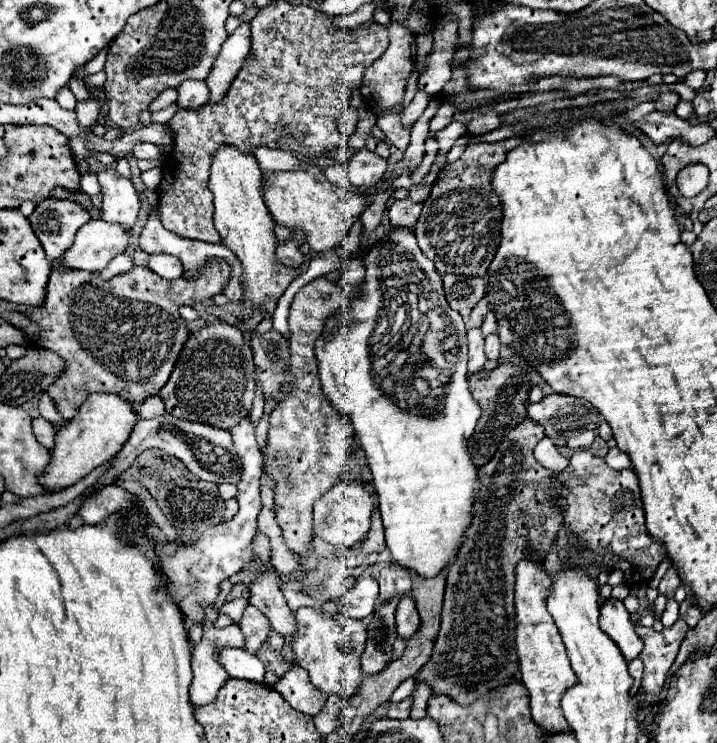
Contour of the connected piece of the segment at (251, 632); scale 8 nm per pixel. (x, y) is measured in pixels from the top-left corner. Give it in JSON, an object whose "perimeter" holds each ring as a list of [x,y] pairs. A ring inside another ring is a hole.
{"perimeter":[[[248,605],[244,609],[242,619],[240,619],[238,625],[240,625],[240,629],[242,629],[244,637],[246,637],[246,647],[244,649],[248,653],[256,653],[260,649],[260,645],[268,639],[270,631],[272,631],[266,617],[260,611],[256,611],[254,605]]]}

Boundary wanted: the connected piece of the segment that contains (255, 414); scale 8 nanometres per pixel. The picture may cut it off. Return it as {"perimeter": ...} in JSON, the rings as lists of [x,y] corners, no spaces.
{"perimeter":[[[257,381],[256,395],[253,403],[252,411],[250,412],[252,423],[256,426],[263,415],[264,399],[262,395],[261,385]]]}

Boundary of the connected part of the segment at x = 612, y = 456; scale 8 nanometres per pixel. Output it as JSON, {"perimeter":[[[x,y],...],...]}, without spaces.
{"perimeter":[[[612,447],[612,449],[608,451],[608,455],[604,457],[604,461],[606,461],[608,467],[612,467],[612,469],[628,469],[628,467],[630,467],[630,457],[628,457],[624,451],[620,451],[618,447]]]}

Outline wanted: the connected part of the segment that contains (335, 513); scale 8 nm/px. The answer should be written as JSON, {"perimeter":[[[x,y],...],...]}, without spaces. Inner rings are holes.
{"perimeter":[[[358,481],[334,485],[330,491],[326,491],[314,503],[314,533],[316,533],[316,537],[320,537],[322,541],[326,541],[334,547],[352,549],[354,545],[358,545],[366,539],[366,533],[370,531],[372,509],[374,509],[372,495]]]}

